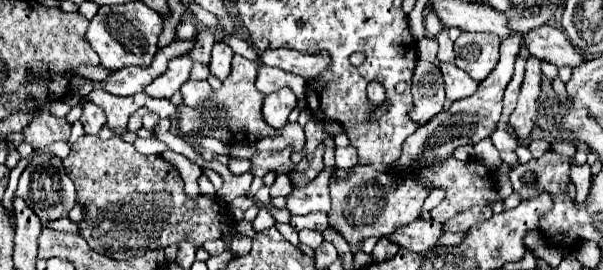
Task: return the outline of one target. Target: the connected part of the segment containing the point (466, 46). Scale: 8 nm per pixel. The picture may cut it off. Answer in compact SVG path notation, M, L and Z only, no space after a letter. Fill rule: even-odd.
M462 33L454 41L454 63L480 83L498 63L498 41L494 33Z

